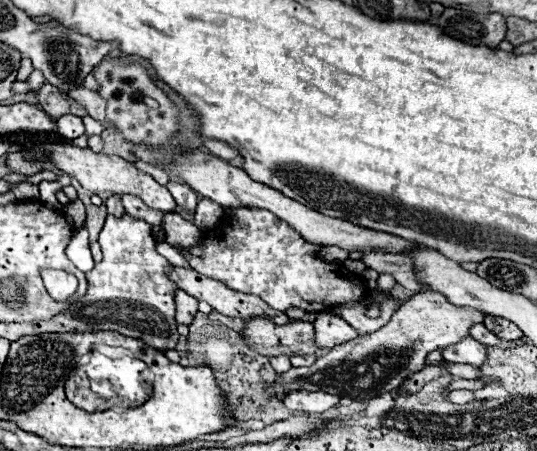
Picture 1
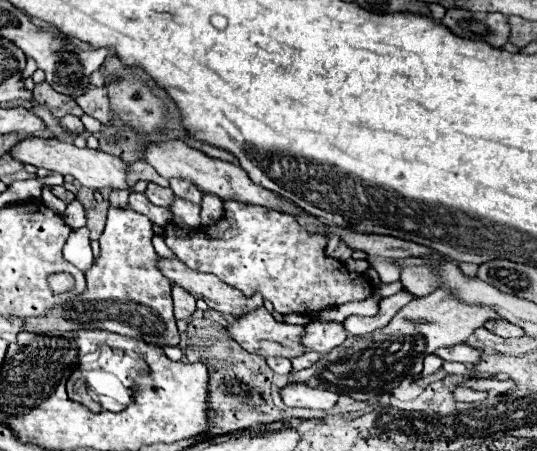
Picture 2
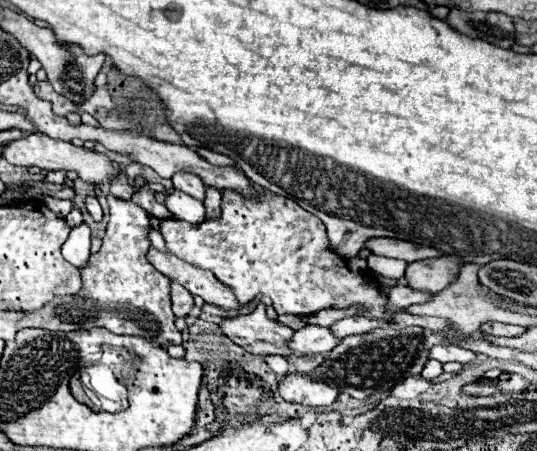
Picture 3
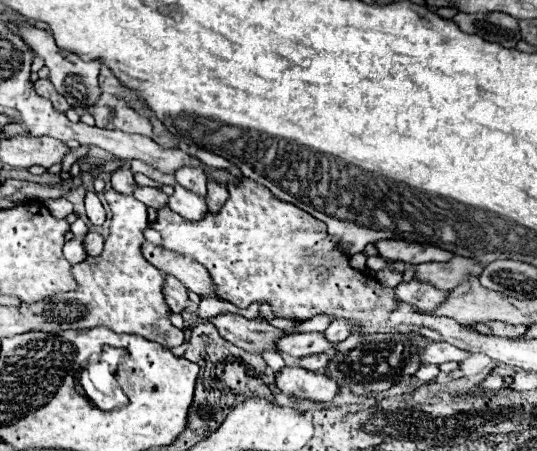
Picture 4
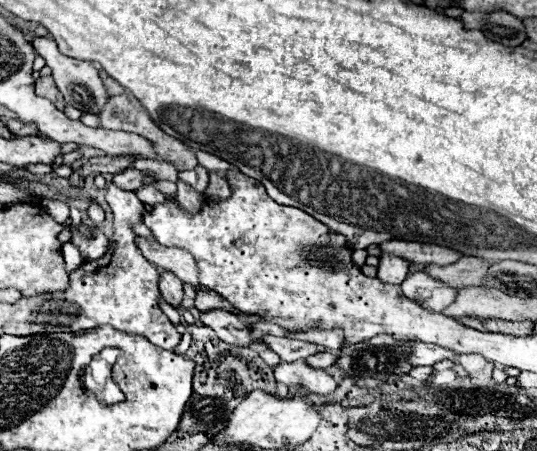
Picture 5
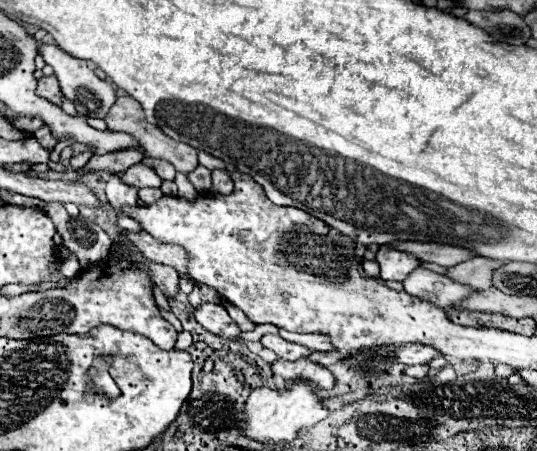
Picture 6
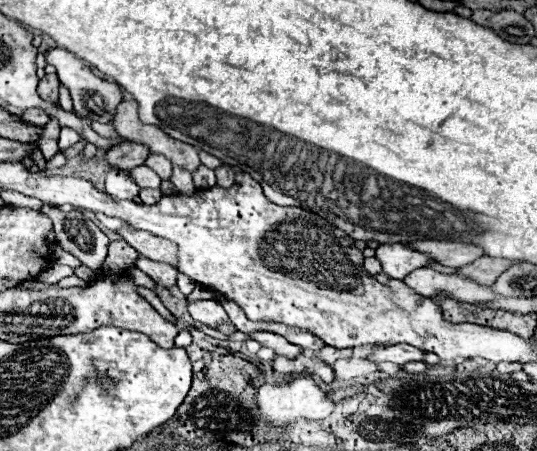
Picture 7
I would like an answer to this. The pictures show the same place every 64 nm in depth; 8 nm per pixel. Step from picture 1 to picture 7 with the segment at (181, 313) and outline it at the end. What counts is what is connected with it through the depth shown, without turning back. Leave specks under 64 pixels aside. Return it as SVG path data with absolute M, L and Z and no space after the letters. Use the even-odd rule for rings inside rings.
M138 256L136 268L142 270L144 274L148 274L162 288L170 290L172 286L176 286L176 274L178 274L178 270L174 266L170 266L170 264L154 264L152 260L146 260L144 256Z

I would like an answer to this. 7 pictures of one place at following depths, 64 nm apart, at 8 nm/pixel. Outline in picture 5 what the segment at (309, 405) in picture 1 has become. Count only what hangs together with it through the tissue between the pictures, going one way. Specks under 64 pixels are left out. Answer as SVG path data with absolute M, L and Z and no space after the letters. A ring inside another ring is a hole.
M298 360L294 364L278 364L274 368L274 376L276 382L288 386L288 388L304 388L312 394L332 394L336 390L336 382L330 374L326 374L324 370L316 370L310 368L308 364L304 364L304 360Z

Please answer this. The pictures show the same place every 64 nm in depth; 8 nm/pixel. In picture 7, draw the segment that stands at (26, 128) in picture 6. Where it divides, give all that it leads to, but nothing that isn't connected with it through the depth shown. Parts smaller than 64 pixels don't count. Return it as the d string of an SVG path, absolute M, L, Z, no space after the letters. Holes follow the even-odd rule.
M34 108L34 110L24 112L24 114L20 116L20 120L22 120L22 122L26 122L26 124L30 124L30 126L44 126L50 118L48 118L48 114L44 114L42 110Z

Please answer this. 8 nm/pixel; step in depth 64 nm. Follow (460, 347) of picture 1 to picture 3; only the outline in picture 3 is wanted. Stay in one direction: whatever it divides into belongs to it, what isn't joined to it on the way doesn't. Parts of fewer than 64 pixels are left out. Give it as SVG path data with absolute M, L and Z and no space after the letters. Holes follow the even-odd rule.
M446 344L446 346L436 346L430 350L430 358L434 360L440 360L442 364L444 362L460 362L460 364L468 364L476 358L474 352L470 350L464 350L464 348L458 348L454 344Z

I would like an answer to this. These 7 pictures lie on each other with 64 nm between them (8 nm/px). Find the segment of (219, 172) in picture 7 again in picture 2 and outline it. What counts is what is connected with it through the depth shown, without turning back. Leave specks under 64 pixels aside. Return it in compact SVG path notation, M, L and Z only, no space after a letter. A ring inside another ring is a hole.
M204 194L202 202L200 202L200 220L202 220L202 226L210 226L212 222L220 220L222 218L222 200L218 200L216 196L210 196L210 194Z

